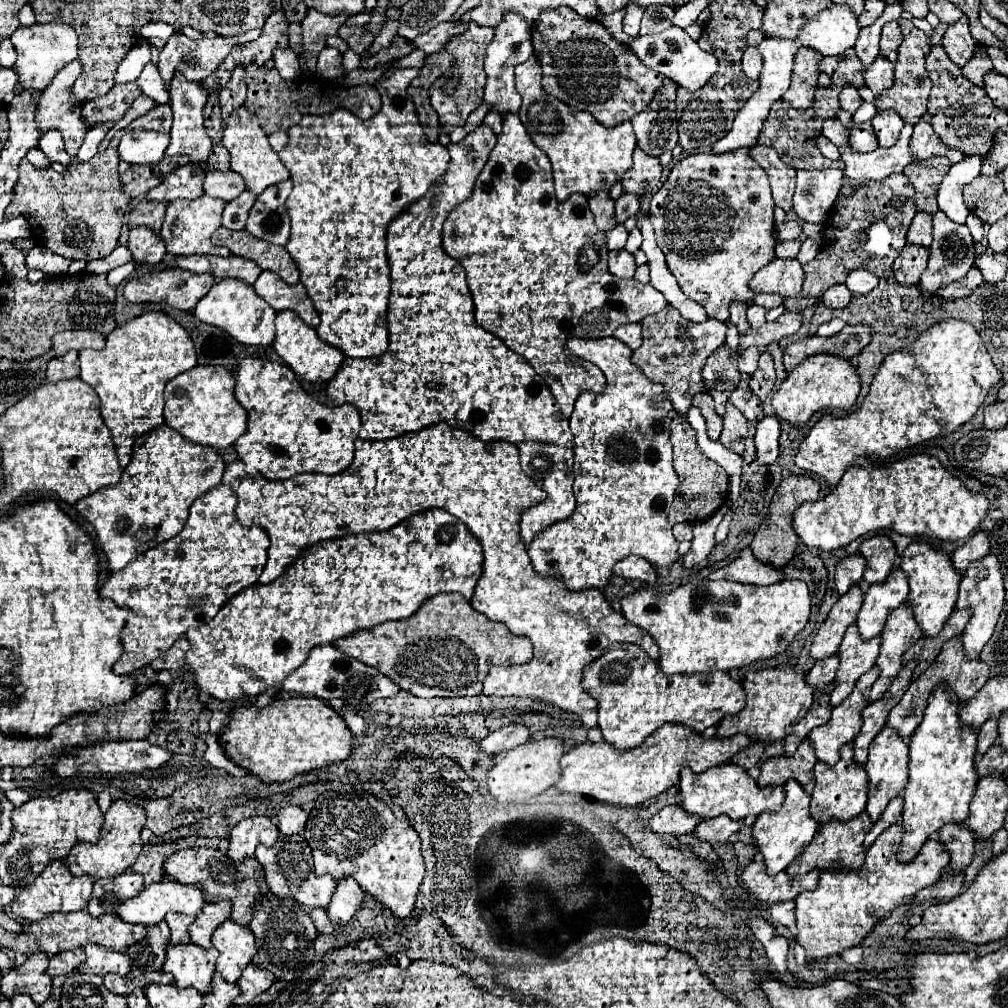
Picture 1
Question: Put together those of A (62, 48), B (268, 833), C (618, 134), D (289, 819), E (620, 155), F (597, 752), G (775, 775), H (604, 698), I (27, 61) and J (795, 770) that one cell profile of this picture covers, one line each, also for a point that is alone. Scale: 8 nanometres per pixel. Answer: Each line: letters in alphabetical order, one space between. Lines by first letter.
A I
B
C E
D
F
G J
H

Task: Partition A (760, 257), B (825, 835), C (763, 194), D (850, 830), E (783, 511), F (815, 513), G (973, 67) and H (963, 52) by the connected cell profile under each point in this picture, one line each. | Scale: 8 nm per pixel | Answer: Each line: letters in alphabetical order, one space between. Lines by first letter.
A C
B D
E
F
G
H

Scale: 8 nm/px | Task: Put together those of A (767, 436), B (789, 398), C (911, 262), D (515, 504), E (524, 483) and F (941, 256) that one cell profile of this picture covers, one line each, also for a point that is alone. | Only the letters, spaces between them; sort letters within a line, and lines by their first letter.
A
B
C
D E
F

